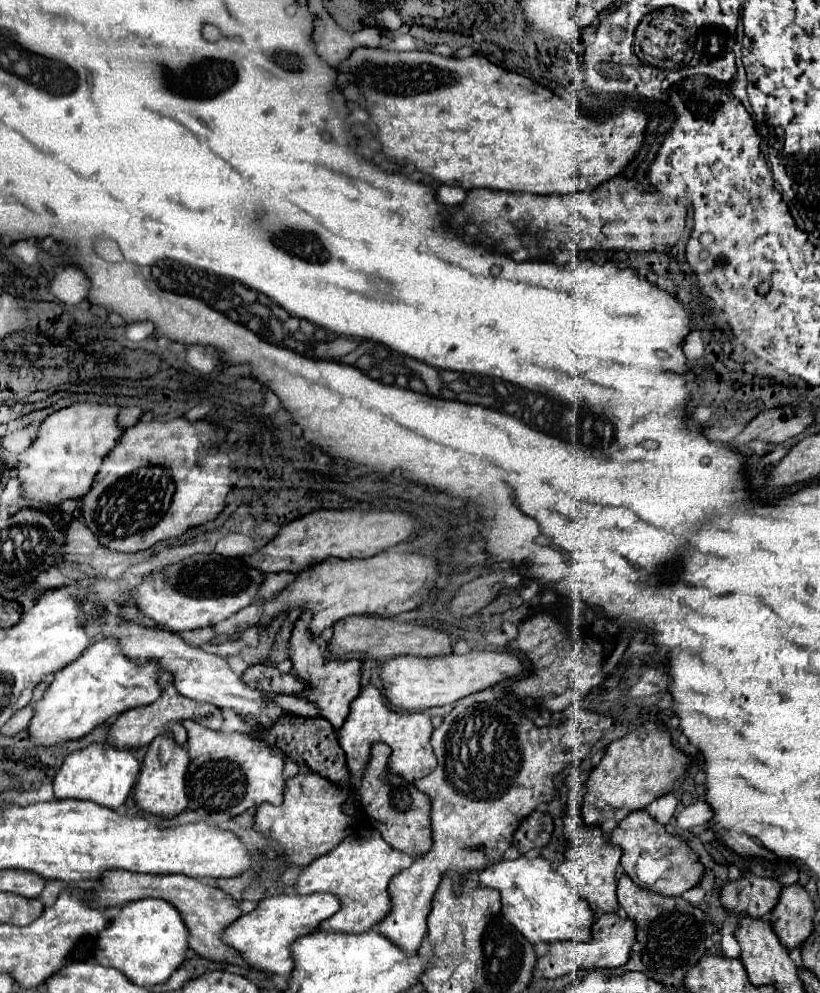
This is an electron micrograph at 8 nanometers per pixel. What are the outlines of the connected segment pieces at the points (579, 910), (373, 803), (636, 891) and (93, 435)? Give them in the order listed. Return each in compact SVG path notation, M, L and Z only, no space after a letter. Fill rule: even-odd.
M516 858L502 860L494 866L488 866L478 876L480 886L496 888L502 894L502 914L518 928L532 944L536 942L562 942L562 940L588 940L594 912L584 902L584 898L572 894L566 886L566 878L552 870L550 860L538 858Z
M376 742L370 748L370 760L366 764L366 770L362 774L362 780L356 788L356 794L360 798L360 804L364 806L368 818L372 824L380 830L382 838L396 850L402 850L406 854L412 854L414 858L422 856L430 846L430 798L416 790L412 784L404 782L400 776L392 774L388 770L388 758L390 758L390 746Z
M626 874L618 878L618 902L626 910L628 918L636 922L636 940L642 948L642 962L648 970L656 970L658 974L668 974L682 966L694 966L706 954L706 932L704 920L706 914L686 902L684 898L670 898L664 894L656 894L636 886L628 880Z
M80 402L80 404L72 404L72 406L66 406L66 408L50 414L42 422L42 426L38 430L38 436L32 442L32 446L26 452L22 452L22 456L20 456L20 460L16 464L18 478L24 482L22 484L24 494L28 498L40 502L40 504L46 504L46 506L58 506L66 498L82 498L90 490L92 480L96 478L98 468L102 464L102 458L122 438L124 428L118 424L118 412L120 412L120 406L116 406L116 404Z

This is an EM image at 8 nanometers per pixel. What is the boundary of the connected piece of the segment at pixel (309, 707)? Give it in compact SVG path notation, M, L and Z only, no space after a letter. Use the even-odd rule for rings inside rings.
M276 694L276 698L272 698L278 706L282 706L284 710L290 710L292 714L300 714L304 718L316 718L320 714L318 706L306 698L300 696L286 696L286 694Z

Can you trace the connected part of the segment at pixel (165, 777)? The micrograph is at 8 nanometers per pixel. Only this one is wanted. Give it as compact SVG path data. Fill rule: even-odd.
M164 732L158 738L154 738L148 746L148 752L142 762L142 770L134 788L134 800L136 804L152 814L172 818L180 814L188 806L188 796L186 796L186 772L188 772L188 750L172 738L172 734Z

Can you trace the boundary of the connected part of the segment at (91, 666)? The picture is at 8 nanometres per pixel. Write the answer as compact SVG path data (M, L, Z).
M118 638L96 640L78 660L54 674L54 682L34 706L36 716L30 722L30 738L34 744L52 746L62 740L82 738L108 718L130 708L152 704L160 698L158 686L160 664L156 660L136 664L120 650Z

